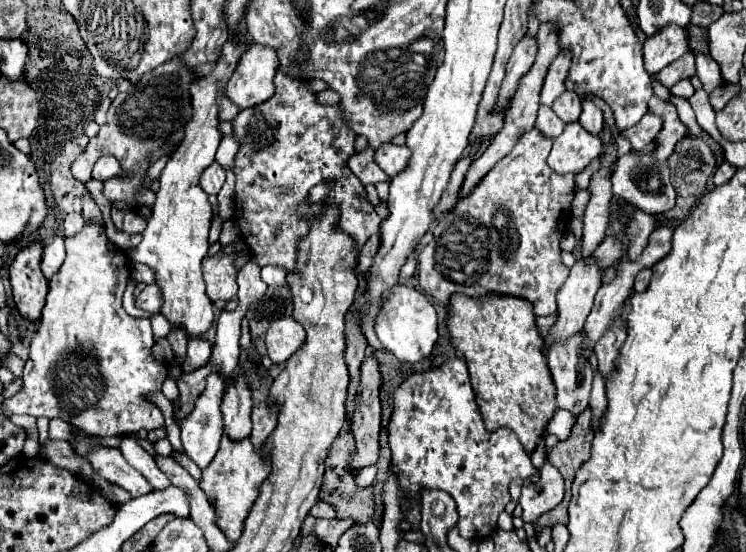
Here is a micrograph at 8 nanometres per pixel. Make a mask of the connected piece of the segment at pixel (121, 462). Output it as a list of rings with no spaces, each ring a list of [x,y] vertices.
[[[100,448],[100,450],[92,450],[86,460],[92,464],[92,468],[106,478],[108,482],[124,488],[126,492],[130,492],[132,498],[138,498],[142,494],[152,492],[154,488],[148,484],[148,480],[136,470],[132,468],[126,458],[122,456],[120,450],[108,450],[108,448]]]

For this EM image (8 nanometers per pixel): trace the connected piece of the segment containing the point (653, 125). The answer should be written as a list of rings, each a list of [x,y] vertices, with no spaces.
[[[648,112],[648,114],[644,114],[644,118],[636,126],[622,130],[622,134],[630,140],[634,150],[644,150],[644,146],[650,144],[660,134],[660,130],[662,130],[660,118],[656,118],[656,114]]]

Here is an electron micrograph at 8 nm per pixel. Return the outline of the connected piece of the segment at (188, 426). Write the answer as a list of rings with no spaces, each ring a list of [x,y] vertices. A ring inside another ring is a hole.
[[[210,374],[204,394],[196,400],[194,412],[180,422],[186,456],[204,470],[218,452],[222,438],[220,404],[224,396],[224,376]]]

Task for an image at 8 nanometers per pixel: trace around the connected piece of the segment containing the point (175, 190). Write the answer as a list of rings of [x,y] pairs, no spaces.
[[[240,32],[238,38],[224,42],[214,70],[208,76],[196,76],[196,80],[192,80],[192,116],[184,126],[184,140],[176,146],[160,174],[160,190],[156,192],[152,216],[146,230],[142,232],[142,242],[130,254],[136,262],[142,262],[156,272],[156,284],[160,286],[164,298],[160,312],[170,320],[172,326],[182,324],[188,336],[204,336],[204,332],[214,322],[212,300],[208,300],[206,296],[206,286],[200,270],[200,262],[210,248],[208,230],[214,212],[208,202],[208,194],[200,188],[200,174],[208,164],[214,162],[214,154],[222,138],[218,128],[218,96],[226,96],[226,84],[234,74],[240,56],[250,46],[252,40],[248,36],[242,36]]]

